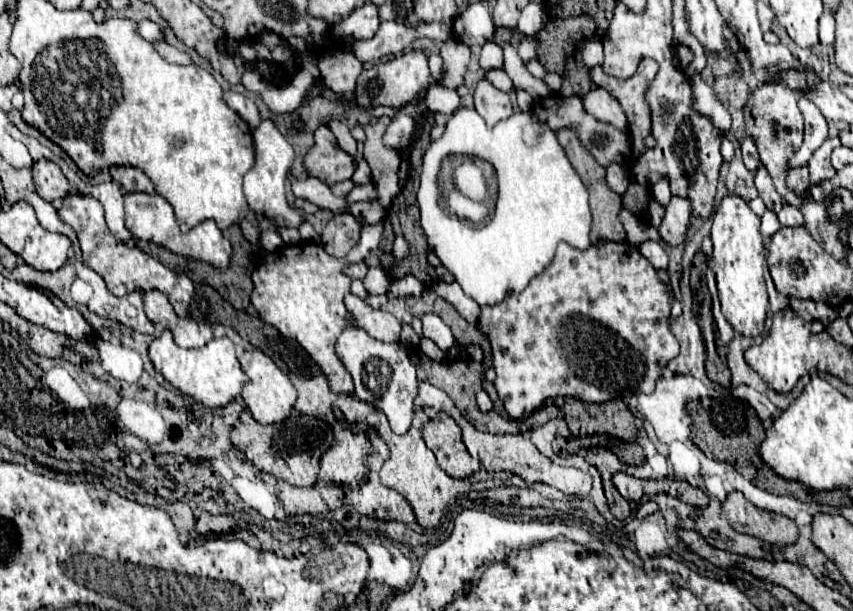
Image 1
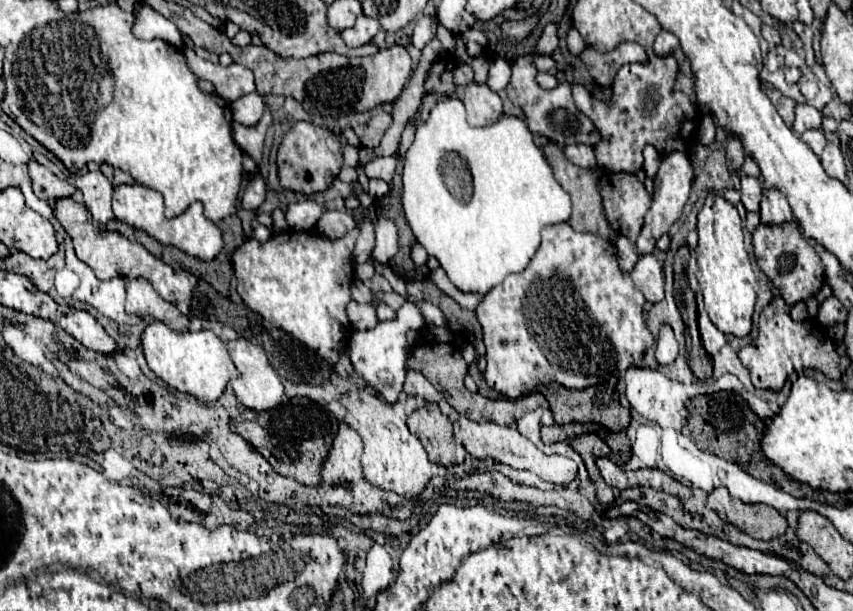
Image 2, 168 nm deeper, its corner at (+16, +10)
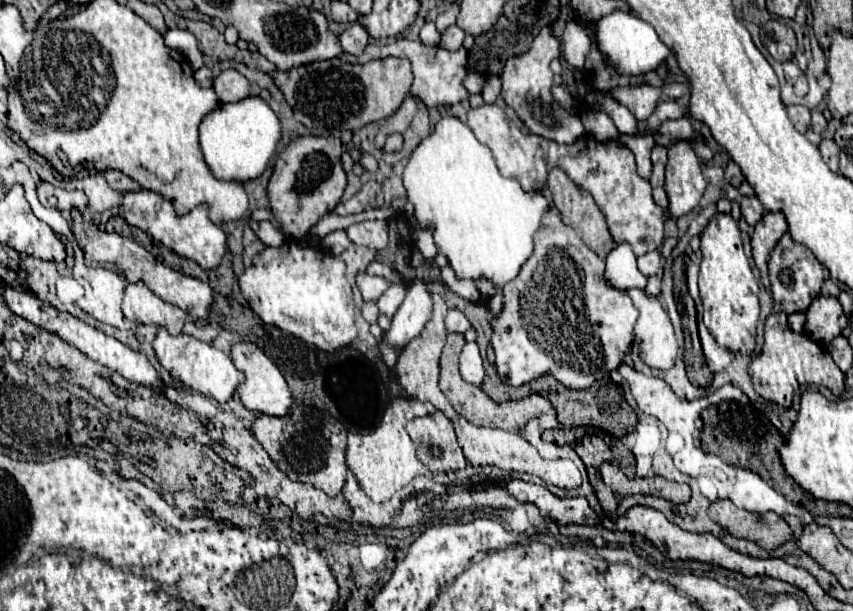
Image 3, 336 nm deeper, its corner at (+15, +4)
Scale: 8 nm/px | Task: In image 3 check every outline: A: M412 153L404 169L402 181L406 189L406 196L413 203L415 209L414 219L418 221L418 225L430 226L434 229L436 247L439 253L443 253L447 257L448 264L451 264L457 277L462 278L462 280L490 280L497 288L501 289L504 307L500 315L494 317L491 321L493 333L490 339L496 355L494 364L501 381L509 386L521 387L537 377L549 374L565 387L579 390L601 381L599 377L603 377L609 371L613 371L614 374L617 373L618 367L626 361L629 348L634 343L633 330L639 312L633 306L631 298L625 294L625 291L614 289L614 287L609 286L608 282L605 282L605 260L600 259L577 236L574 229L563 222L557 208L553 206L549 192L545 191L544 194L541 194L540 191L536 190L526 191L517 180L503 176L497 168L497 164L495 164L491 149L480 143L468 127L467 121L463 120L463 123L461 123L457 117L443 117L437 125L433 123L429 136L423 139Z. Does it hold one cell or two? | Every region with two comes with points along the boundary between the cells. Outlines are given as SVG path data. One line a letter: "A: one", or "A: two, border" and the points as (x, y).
A: two, border (553, 208), (543, 215), (540, 226), (532, 235), (532, 252), (516, 275), (500, 288)

